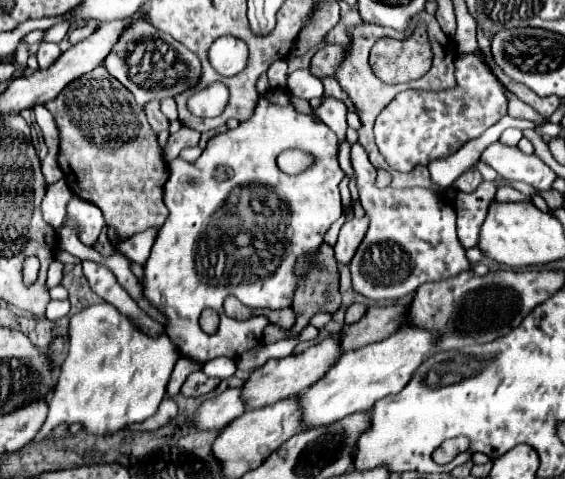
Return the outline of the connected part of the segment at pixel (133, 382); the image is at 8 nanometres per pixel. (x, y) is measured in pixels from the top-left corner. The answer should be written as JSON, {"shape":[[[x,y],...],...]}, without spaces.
{"shape":[[[108,303],[92,305],[70,319],[68,355],[60,365],[60,377],[48,401],[50,413],[44,425],[80,423],[86,433],[112,435],[132,423],[142,423],[158,411],[178,349],[162,335],[152,339],[140,333],[130,319]]]}

